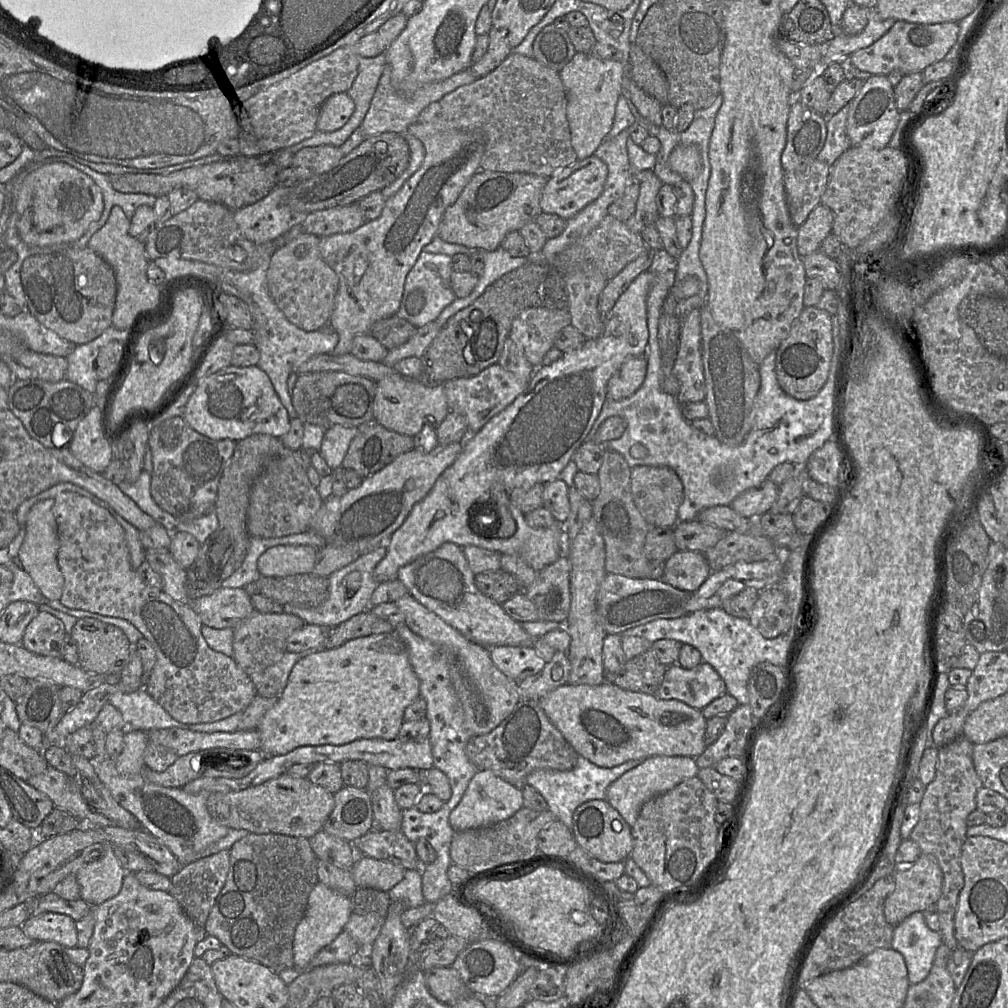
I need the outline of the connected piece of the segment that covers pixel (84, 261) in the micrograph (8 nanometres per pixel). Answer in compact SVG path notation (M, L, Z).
M67 245L58 251L29 256L22 264L20 277L26 301L24 310L62 339L76 345L87 344L112 326L117 294L116 277L111 266L89 247L78 249Z

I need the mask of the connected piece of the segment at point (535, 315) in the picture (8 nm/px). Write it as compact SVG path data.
M532 307L515 318L509 338L521 347L532 366L538 368L543 365L545 354L555 347L557 334L570 323L567 310Z

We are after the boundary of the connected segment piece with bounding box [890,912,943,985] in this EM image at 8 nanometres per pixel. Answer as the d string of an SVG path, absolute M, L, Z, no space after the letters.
M914 912L894 927L891 947L904 957L911 985L922 982L929 974L938 947L943 943L941 934L931 930L922 912Z

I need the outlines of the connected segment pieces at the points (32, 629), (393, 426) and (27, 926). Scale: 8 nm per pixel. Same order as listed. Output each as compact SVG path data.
M40 610L27 625L21 645L37 655L61 658L65 634L65 627L60 619Z
M398 372L376 382L373 417L389 430L413 437L424 426L437 429L449 412L443 384L427 386L416 379L406 378Z
M47 912L30 916L22 925L23 933L33 941L53 941L62 947L77 947L75 921L68 915Z

